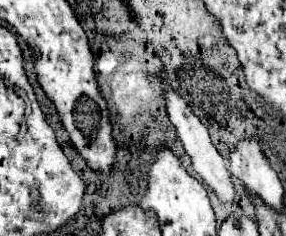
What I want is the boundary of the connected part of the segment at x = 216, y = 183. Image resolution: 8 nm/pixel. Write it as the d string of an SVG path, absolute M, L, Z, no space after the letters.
M170 86L164 90L164 98L166 98L166 110L168 110L168 116L170 116L170 122L172 122L172 126L176 128L178 138L180 138L184 150L186 150L188 156L192 158L194 172L202 178L204 184L208 184L208 186L218 194L220 200L224 200L224 202L234 200L236 190L234 190L232 174L228 172L226 160L224 160L224 158L220 156L220 152L214 148L214 144L212 144L212 140L210 140L210 136L208 136L208 128L200 122L200 118L192 112L192 108L190 108Z

